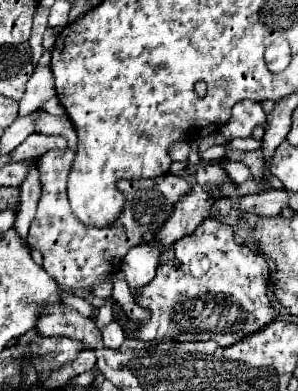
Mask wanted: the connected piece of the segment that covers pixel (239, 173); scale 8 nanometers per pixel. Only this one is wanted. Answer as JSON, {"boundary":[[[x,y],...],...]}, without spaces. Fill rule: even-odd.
{"boundary":[[[224,159],[220,165],[228,171],[230,179],[232,179],[234,183],[238,183],[238,185],[242,185],[244,181],[248,181],[248,179],[252,177],[250,169],[248,169],[244,163],[238,163],[238,161],[226,161],[226,159]]]}

